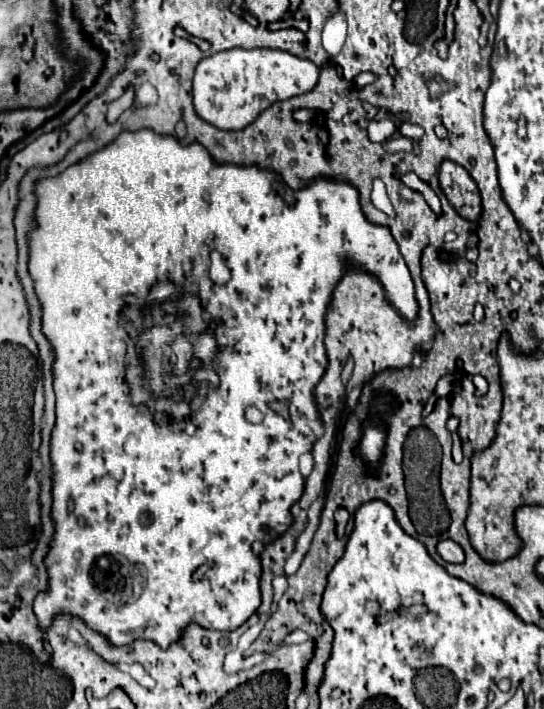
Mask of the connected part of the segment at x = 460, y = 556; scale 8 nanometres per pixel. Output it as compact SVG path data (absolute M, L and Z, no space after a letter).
M440 540L438 542L438 554L446 560L446 562L464 562L464 552L462 548L454 542L454 540Z

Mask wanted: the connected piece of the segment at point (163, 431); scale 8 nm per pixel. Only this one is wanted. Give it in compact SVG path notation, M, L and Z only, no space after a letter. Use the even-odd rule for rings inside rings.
M138 130L136 134L122 132L104 150L98 150L96 154L88 156L80 164L70 166L60 176L44 178L36 182L36 194L38 194L38 208L36 208L38 228L30 232L28 270L36 282L36 294L42 304L42 332L52 342L54 352L56 352L56 360L54 360L56 426L52 430L52 448L50 448L50 458L54 466L52 516L56 522L56 536L52 542L50 556L46 560L48 574L50 574L50 584L48 584L50 588L48 592L42 592L36 596L34 614L40 618L40 626L46 626L46 624L50 626L54 614L70 612L74 616L80 616L92 630L108 636L108 640L114 646L132 644L134 640L144 638L144 640L158 642L162 648L168 648L174 640L178 640L182 628L190 622L198 622L200 626L208 626L208 628L224 630L224 632L236 630L260 606L260 558L252 546L254 542L268 542L268 538L272 538L276 530L288 530L288 526L292 524L292 514L288 514L288 506L292 506L296 498L300 498L300 494L304 492L304 478L298 470L298 458L304 452L310 452L312 442L316 442L316 436L310 428L310 420L318 420L320 416L316 414L312 390L316 382L320 380L320 374L324 374L324 366L328 364L324 362L324 306L328 306L328 294L332 294L332 286L336 286L336 278L340 278L340 270L344 270L344 262L348 262L348 258L356 258L360 266L368 266L368 270L372 270L372 274L376 274L376 278L384 282L384 290L388 290L388 300L400 310L400 314L404 314L404 318L408 320L416 318L418 306L414 298L412 278L396 246L396 240L392 238L386 226L370 224L364 218L360 210L360 202L358 202L358 190L354 186L348 186L346 182L312 182L312 186L294 192L294 190L288 190L278 180L278 176L270 174L268 170L260 170L258 166L216 166L216 162L208 158L208 150L204 150L204 146L196 146L196 144L180 146L176 138L160 138L160 134L152 134L152 130ZM212 250L222 254L232 274L230 280L222 284L220 288L216 288L216 284L212 284L208 278L208 258ZM179 290L178 296L184 296L184 294L185 296L180 303L180 310L178 307L175 315L184 318L185 335L189 337L191 344L195 345L196 353L202 353L202 359L205 361L201 370L190 370L190 382L180 387L186 395L186 402L175 402L171 397L161 399L151 397L149 385L142 376L142 368L139 364L140 354L137 351L138 330L143 325L138 305L160 305L166 302L172 293ZM124 304L128 308L125 316L133 321L133 327L136 329L132 330L131 342L126 328L120 324L120 314L124 312ZM212 320L218 326L218 344L212 343L211 326L214 326ZM146 405L151 410L156 408L156 414L160 416L156 418L156 414L152 414ZM248 406L260 408L264 412L264 422L260 424L246 422L244 410ZM170 415L178 415L178 418L183 418L186 422L186 430L184 430L184 420L174 420L170 418ZM262 526L268 526L270 532L264 532ZM114 554L122 554L130 562L142 560L142 564L146 566L146 588L140 594L140 598L132 604L122 604L122 606L112 604L94 588L92 566L96 558L114 556Z

